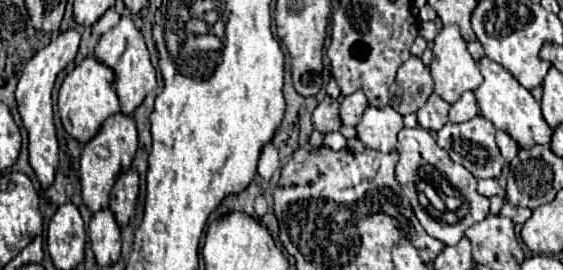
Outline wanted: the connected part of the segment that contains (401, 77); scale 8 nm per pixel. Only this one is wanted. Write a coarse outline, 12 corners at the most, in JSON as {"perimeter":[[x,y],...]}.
{"perimeter":[[419,57],[397,71],[389,107],[417,113],[433,93],[433,79]]}

